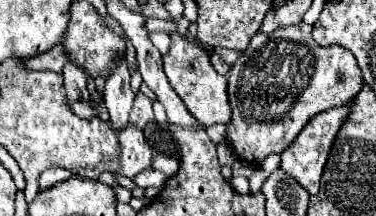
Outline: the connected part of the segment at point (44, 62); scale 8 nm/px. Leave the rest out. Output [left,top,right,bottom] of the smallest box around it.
[25,45,69,73]

